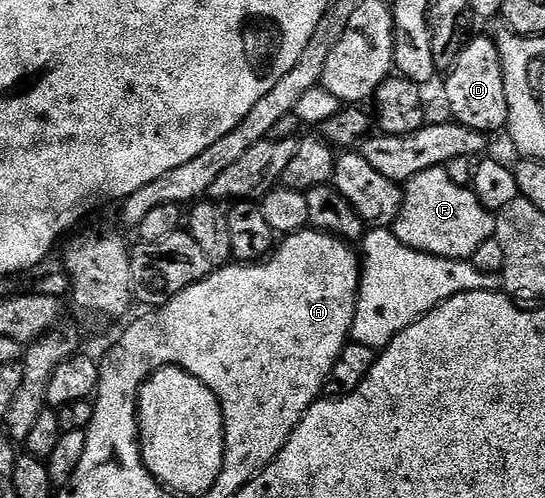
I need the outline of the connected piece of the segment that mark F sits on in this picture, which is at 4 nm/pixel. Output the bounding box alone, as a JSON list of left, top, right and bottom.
[392,166,496,260]

